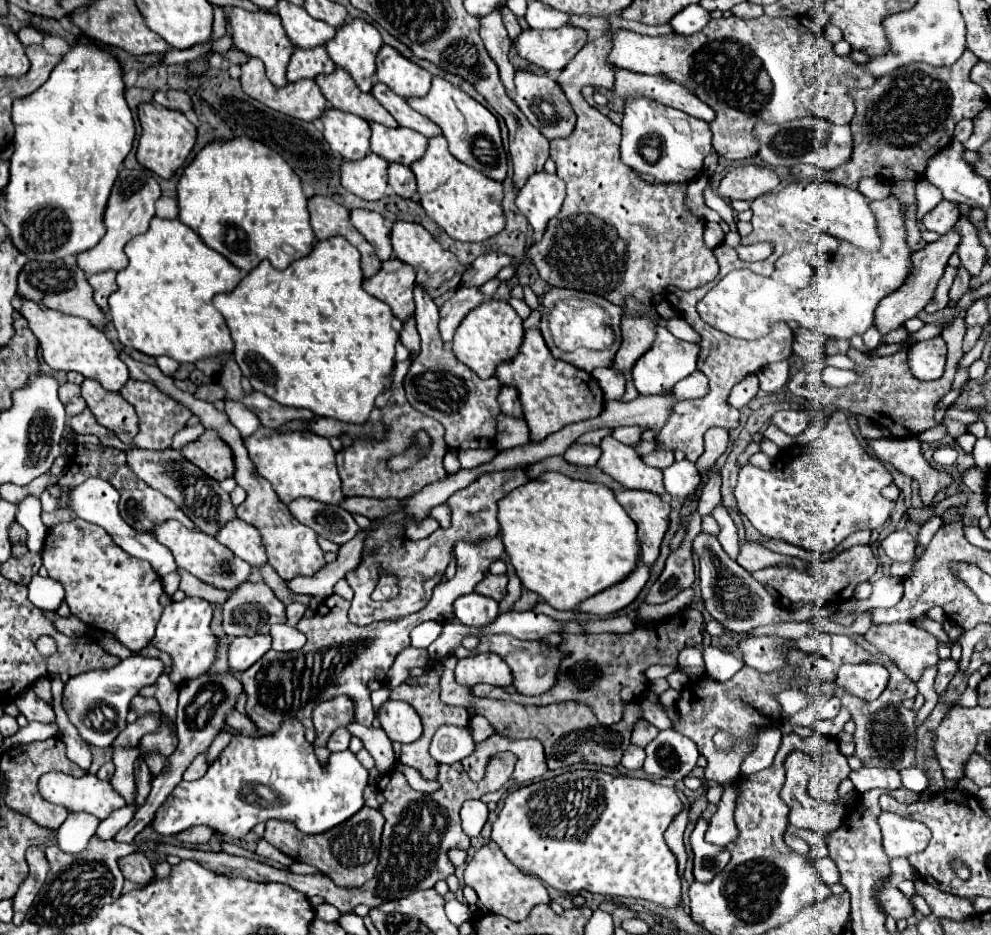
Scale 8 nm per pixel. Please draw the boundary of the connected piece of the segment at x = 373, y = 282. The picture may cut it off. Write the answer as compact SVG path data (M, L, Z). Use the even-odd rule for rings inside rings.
M400 260L382 262L382 270L374 278L364 280L364 290L376 298L382 298L382 302L386 302L394 316L402 322L414 318L414 286L416 272Z

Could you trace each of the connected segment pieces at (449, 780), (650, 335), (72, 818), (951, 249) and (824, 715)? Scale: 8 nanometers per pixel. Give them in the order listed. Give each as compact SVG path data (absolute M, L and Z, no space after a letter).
M440 764L438 782L442 782L442 788L434 794L422 794L410 788L404 774L396 768L392 768L378 784L378 790L386 796L386 804L382 804L380 812L386 818L384 832L382 832L382 848L380 848L380 864L376 876L366 882L360 888L340 888L336 886L328 876L300 876L286 870L276 870L268 864L260 864L248 858L230 856L226 852L202 852L182 846L170 846L170 844L148 844L148 848L156 848L158 852L180 856L182 860L196 860L200 866L214 870L218 874L226 876L242 876L246 880L254 882L282 882L292 886L294 890L310 896L322 896L328 904L336 906L340 912L352 912L358 904L366 904L370 908L376 908L384 902L406 898L412 894L412 890L428 890L434 888L438 880L446 880L450 874L454 874L454 864L448 860L448 850L452 848L470 848L470 838L462 832L460 826L460 808L464 800L468 800L468 792L476 790L476 782L468 778L466 772L444 772Z
M624 318L622 320L622 346L616 354L614 360L614 368L624 372L632 368L632 362L636 362L636 358L640 358L640 354L644 354L644 350L648 350L648 346L652 346L654 342L654 324L648 318Z
M70 812L68 818L62 822L62 826L56 830L58 848L68 854L82 852L88 846L92 834L96 832L98 824L100 824L100 820L92 814Z
M952 228L950 234L944 234L940 236L936 242L930 242L926 248L918 250L912 254L912 274L908 274L910 278L904 280L904 284L900 286L900 290L894 290L890 296L882 298L878 310L876 310L876 326L882 334L888 334L892 330L896 330L898 326L902 326L906 320L914 318L920 310L924 310L924 306L930 302L930 298L934 296L934 290L936 290L936 284L938 280L942 278L944 274L944 268L948 264L948 258L956 252L960 244L960 234Z
M832 696L824 706L822 710L818 712L818 720L832 720L840 710L840 700L836 696Z

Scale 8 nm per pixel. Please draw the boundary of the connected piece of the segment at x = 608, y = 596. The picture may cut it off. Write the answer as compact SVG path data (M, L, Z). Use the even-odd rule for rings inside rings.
M640 562L638 568L624 582L612 586L610 590L604 590L602 594L596 594L594 598L584 600L578 606L578 610L584 614L594 614L598 618L606 618L606 616L626 608L628 604L632 604L646 582L648 582L648 568Z

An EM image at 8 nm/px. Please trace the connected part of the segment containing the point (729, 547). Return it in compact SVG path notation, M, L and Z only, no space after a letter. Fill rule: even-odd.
M722 504L712 512L712 516L716 518L716 522L718 522L720 528L722 528L720 534L718 534L718 542L722 544L722 548L726 550L726 554L728 554L730 558L736 558L740 544L738 544L738 528L736 528L734 520L730 518L730 514L726 512L726 508L724 508Z

